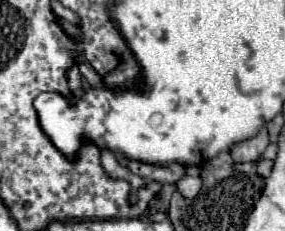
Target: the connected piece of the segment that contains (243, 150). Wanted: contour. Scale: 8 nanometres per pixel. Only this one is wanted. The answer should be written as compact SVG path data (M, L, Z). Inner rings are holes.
M261 128L261 132L247 140L247 142L241 142L241 144L235 144L231 148L231 156L237 164L243 164L243 162L253 162L257 164L261 160L261 154L263 150L269 146L269 136L267 136L267 128Z

